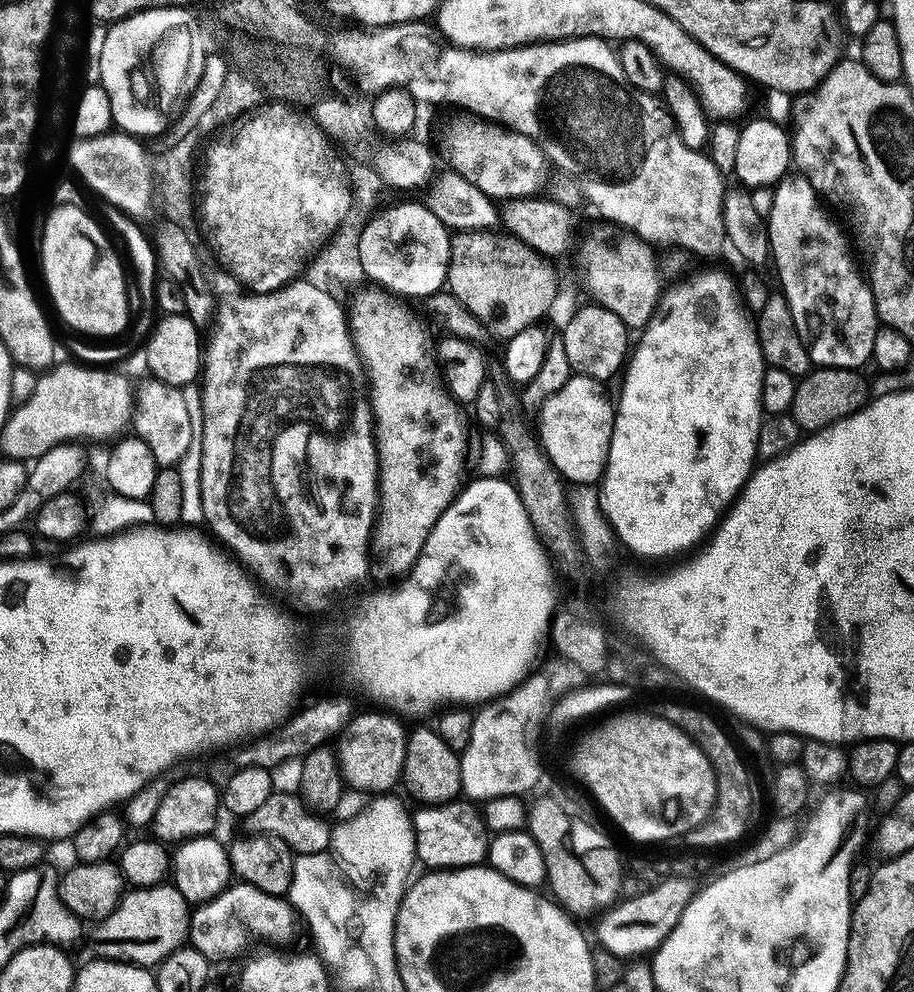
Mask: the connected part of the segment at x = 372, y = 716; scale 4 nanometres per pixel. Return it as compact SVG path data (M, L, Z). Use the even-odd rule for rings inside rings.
M357 711L338 736L340 772L349 789L357 788L360 792L368 792L367 794L388 794L393 791L395 784L397 787L401 783L408 732L404 728L405 721L399 715L383 711Z

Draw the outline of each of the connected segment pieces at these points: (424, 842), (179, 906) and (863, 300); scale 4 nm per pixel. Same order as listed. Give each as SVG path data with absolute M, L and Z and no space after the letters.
M453 802L450 804L430 804L427 806L417 807L417 812L413 811L411 813L412 817L412 829L416 835L416 859L423 867L428 870L451 870L453 868L471 868L473 866L480 866L485 863L486 857L488 855L488 842L490 839L490 833L487 828L484 826L484 817L478 811L477 805L472 802Z
M171 882L149 888L132 888L120 897L118 906L95 925L92 932L93 957L122 960L125 964L155 966L188 940L189 901Z
M783 176L774 185L772 197L774 206L766 218L772 247L770 260L774 268L776 264L784 287L782 294L790 306L790 314L794 314L794 326L798 326L813 365L863 369L872 360L878 321L872 289L858 267L845 229L840 229L824 213L821 197L805 176Z

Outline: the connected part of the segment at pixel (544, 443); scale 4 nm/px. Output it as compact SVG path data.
M573 374L569 376L566 386L562 386L562 390L550 394L550 398L546 398L538 409L538 415L540 415L540 428L538 426L540 445L549 461L569 485L595 485L604 474L614 419L614 408L610 400L608 404L604 388L605 385L601 381Z

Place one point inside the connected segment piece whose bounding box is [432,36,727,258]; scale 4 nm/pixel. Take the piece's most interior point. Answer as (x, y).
(572, 97)

